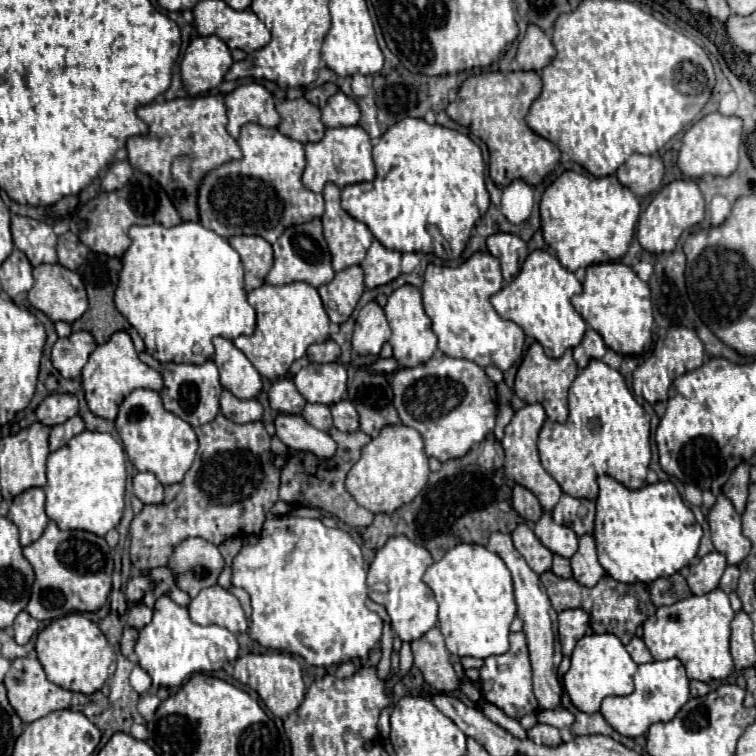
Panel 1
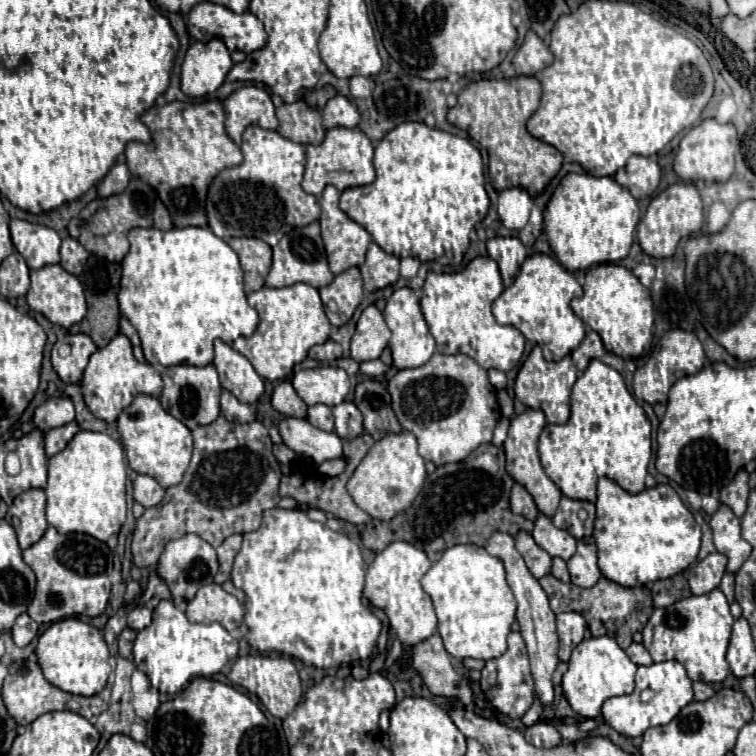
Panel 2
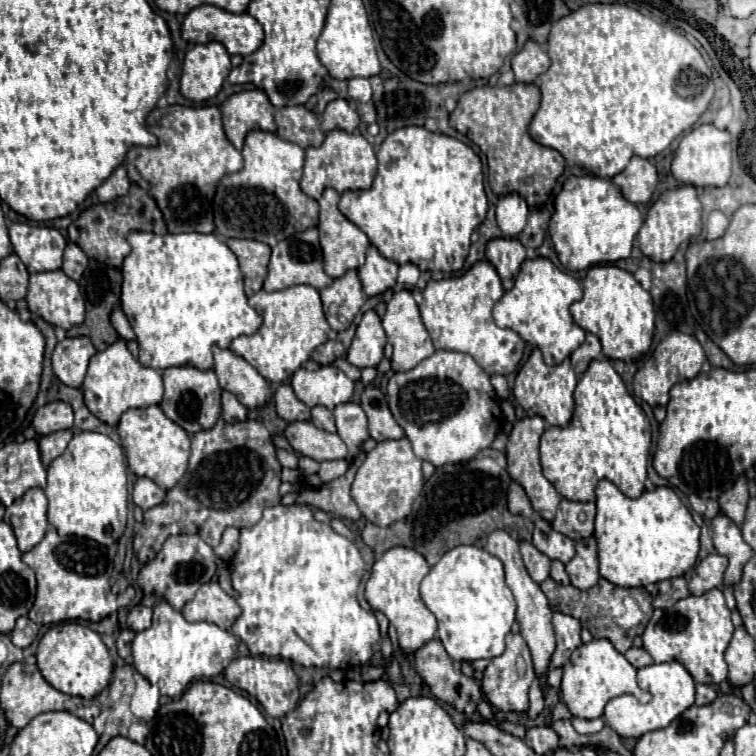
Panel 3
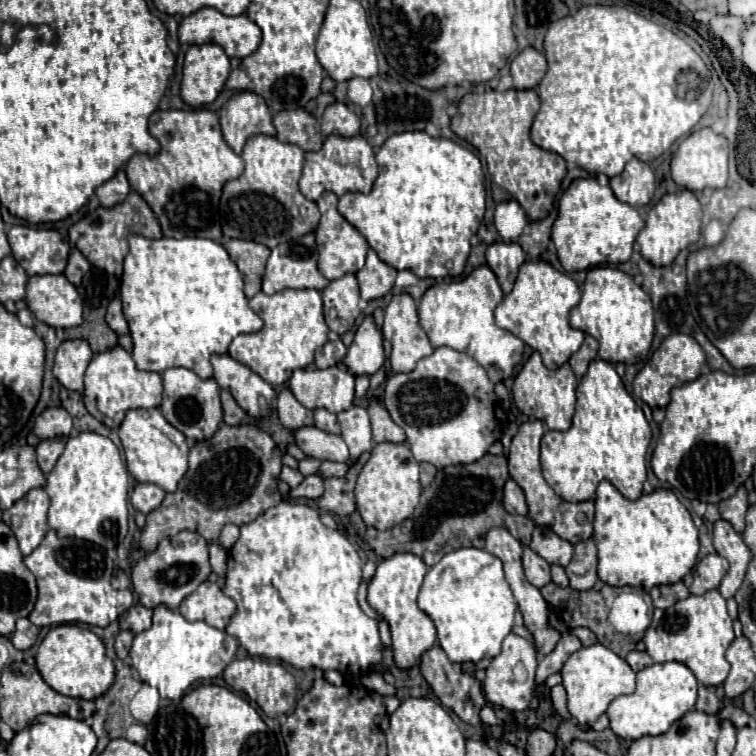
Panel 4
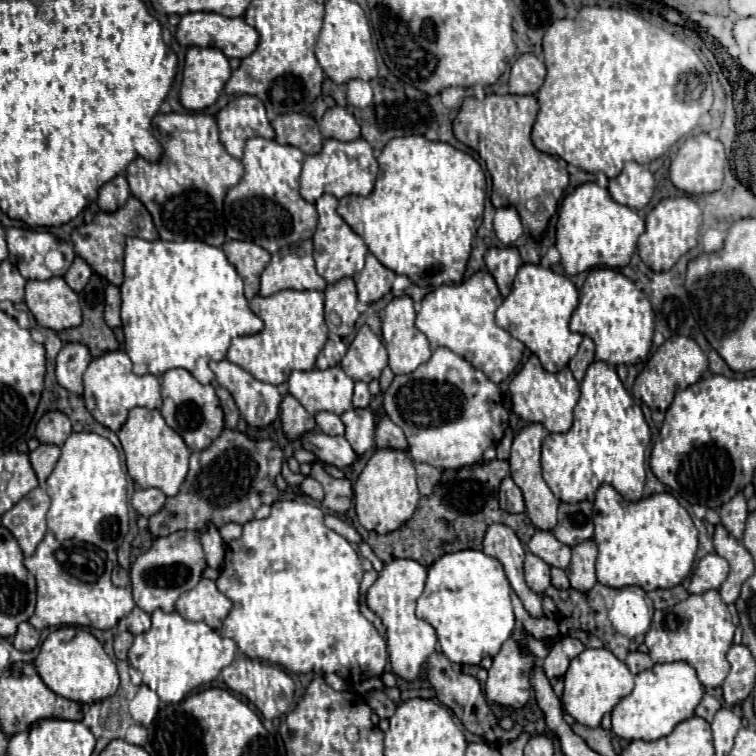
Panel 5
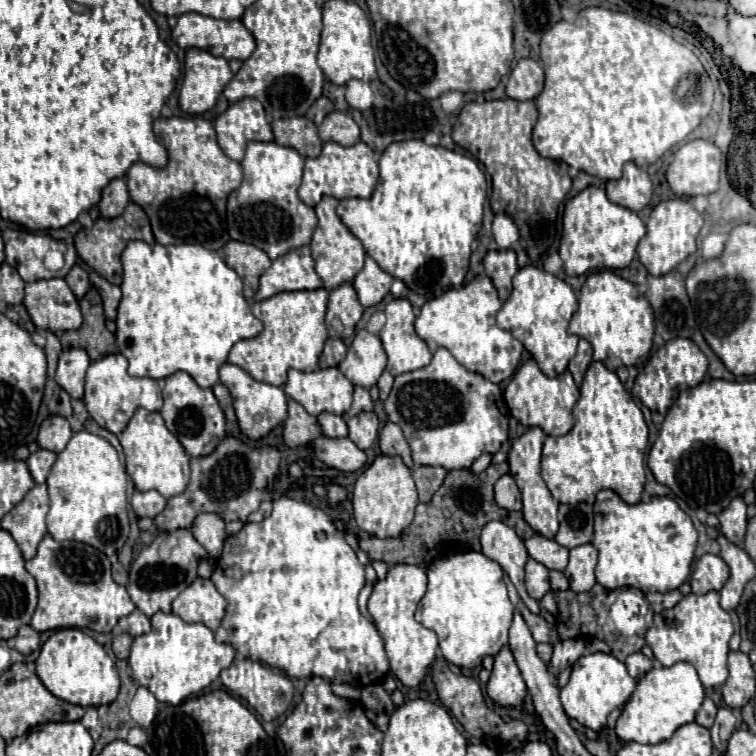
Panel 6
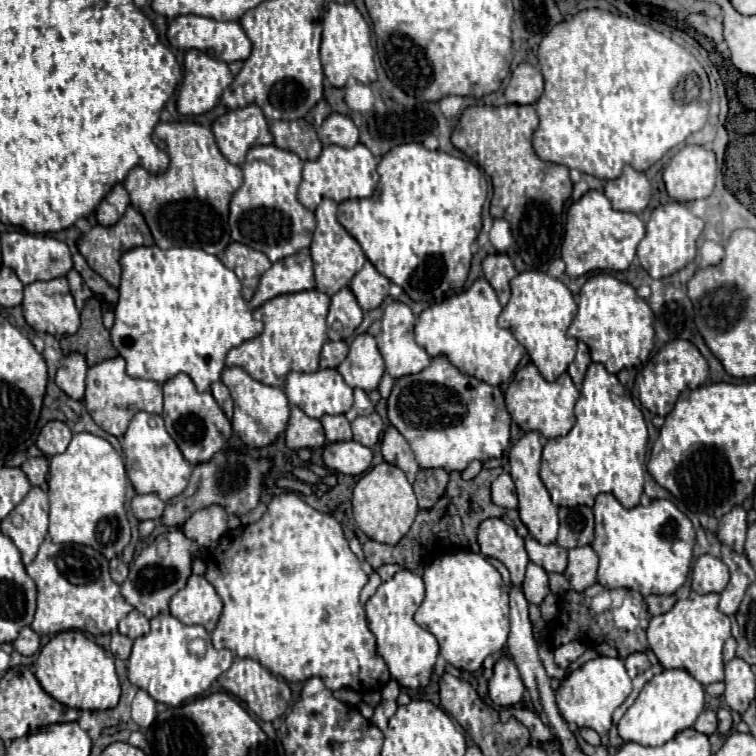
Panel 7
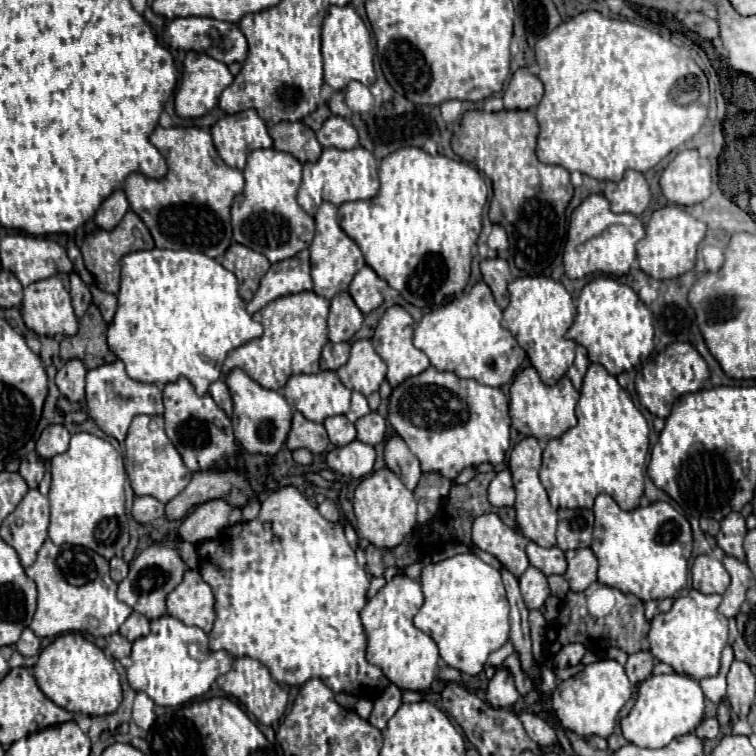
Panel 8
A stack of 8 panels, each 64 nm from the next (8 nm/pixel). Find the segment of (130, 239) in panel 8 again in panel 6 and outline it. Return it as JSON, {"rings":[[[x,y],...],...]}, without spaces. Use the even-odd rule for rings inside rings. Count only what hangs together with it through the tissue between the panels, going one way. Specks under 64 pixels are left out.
{"rings":[[[130,202],[126,206],[126,210],[118,216],[118,218],[98,218],[94,222],[94,226],[90,230],[80,230],[74,236],[74,244],[76,244],[76,252],[80,256],[80,260],[84,260],[94,272],[98,272],[102,278],[106,278],[112,284],[122,284],[122,250],[126,248],[128,240],[144,240],[148,244],[154,244],[154,236],[152,236],[152,228],[150,228],[150,220],[146,216],[146,212],[136,204]]]}

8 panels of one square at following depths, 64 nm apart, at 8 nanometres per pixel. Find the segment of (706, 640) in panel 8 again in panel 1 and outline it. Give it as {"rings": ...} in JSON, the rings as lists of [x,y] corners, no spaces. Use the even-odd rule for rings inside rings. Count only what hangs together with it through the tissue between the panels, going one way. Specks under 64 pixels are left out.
{"rings":[[[716,588],[702,596],[690,596],[676,604],[660,606],[656,610],[656,614],[644,622],[644,642],[650,650],[650,654],[654,656],[654,660],[668,660],[668,658],[682,660],[690,680],[702,680],[702,682],[724,680],[734,670],[734,662],[730,656],[730,620],[732,620],[732,616],[734,616],[734,610],[730,608],[728,594],[722,592],[720,588]]]}

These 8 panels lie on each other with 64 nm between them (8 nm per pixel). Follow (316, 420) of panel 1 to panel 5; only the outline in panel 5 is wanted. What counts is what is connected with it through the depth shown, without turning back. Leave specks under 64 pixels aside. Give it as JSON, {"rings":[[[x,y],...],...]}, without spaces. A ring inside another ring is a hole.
{"rings":[[[318,412],[316,414],[316,424],[318,424],[318,428],[324,434],[330,434],[330,436],[342,436],[344,434],[344,424],[342,424],[342,420],[340,420],[338,414]]]}

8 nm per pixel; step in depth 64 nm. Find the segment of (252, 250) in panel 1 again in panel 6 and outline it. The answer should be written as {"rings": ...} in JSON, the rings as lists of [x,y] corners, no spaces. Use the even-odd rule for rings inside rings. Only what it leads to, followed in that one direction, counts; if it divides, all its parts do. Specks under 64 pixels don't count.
{"rings":[[[230,240],[222,250],[224,250],[226,264],[234,268],[236,274],[244,280],[246,300],[252,302],[254,294],[258,292],[258,278],[272,264],[272,260],[264,250],[246,242],[236,242],[236,240]]]}

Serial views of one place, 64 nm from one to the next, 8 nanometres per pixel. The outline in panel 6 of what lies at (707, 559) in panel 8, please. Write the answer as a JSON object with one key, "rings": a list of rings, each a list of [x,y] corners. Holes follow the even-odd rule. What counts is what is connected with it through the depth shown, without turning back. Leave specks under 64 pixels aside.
{"rings":[[[704,554],[696,564],[692,572],[692,592],[694,594],[706,594],[710,590],[720,590],[730,576],[728,564],[714,554]]]}

